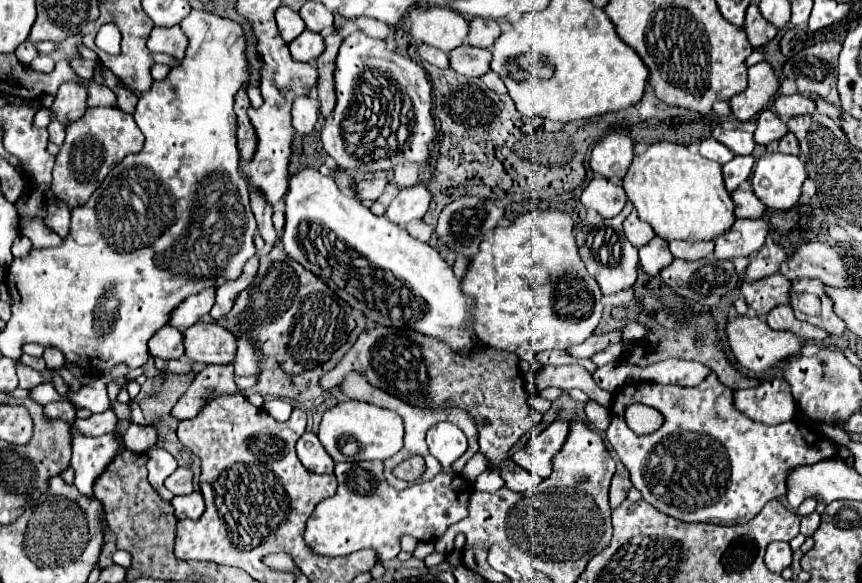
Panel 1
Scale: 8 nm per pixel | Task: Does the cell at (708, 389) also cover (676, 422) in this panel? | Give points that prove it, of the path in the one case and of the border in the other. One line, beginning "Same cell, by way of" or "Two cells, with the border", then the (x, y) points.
Same cell, by way of (698, 417)

